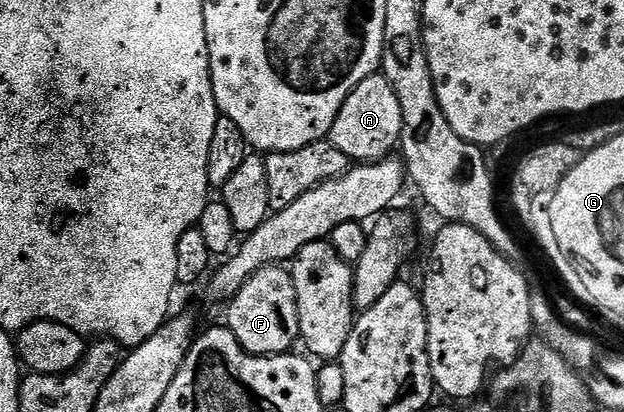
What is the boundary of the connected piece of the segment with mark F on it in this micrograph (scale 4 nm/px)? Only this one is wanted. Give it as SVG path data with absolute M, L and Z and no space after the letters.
M283 265L262 267L241 285L241 289L229 300L225 326L237 337L241 346L254 355L286 355L299 339L299 314L297 313L297 297L295 286L291 280L290 270Z

